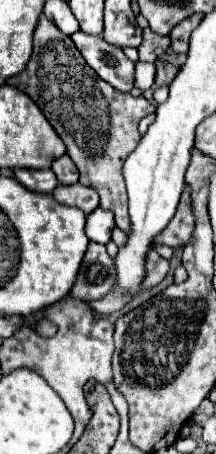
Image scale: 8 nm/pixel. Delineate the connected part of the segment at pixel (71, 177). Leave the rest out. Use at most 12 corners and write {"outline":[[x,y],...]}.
{"outline":[[68,155],[52,163],[62,185],[78,183],[78,169]]}

